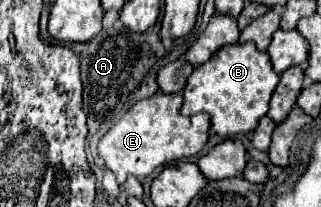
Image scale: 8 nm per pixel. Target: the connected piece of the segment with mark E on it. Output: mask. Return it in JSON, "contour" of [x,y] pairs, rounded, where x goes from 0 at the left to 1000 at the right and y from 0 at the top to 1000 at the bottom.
{"contour":[[[489,444],[470,473],[445,473],[421,493],[352,618],[308,676],[308,754],[327,773],[327,802],[358,831],[364,879],[383,889],[402,841],[445,860],[470,841],[483,812],[514,783],[564,773],[614,754],[651,667],[651,551],[601,551],[564,560],[558,522],[570,502],[570,464],[551,454],[502,454]]]}

